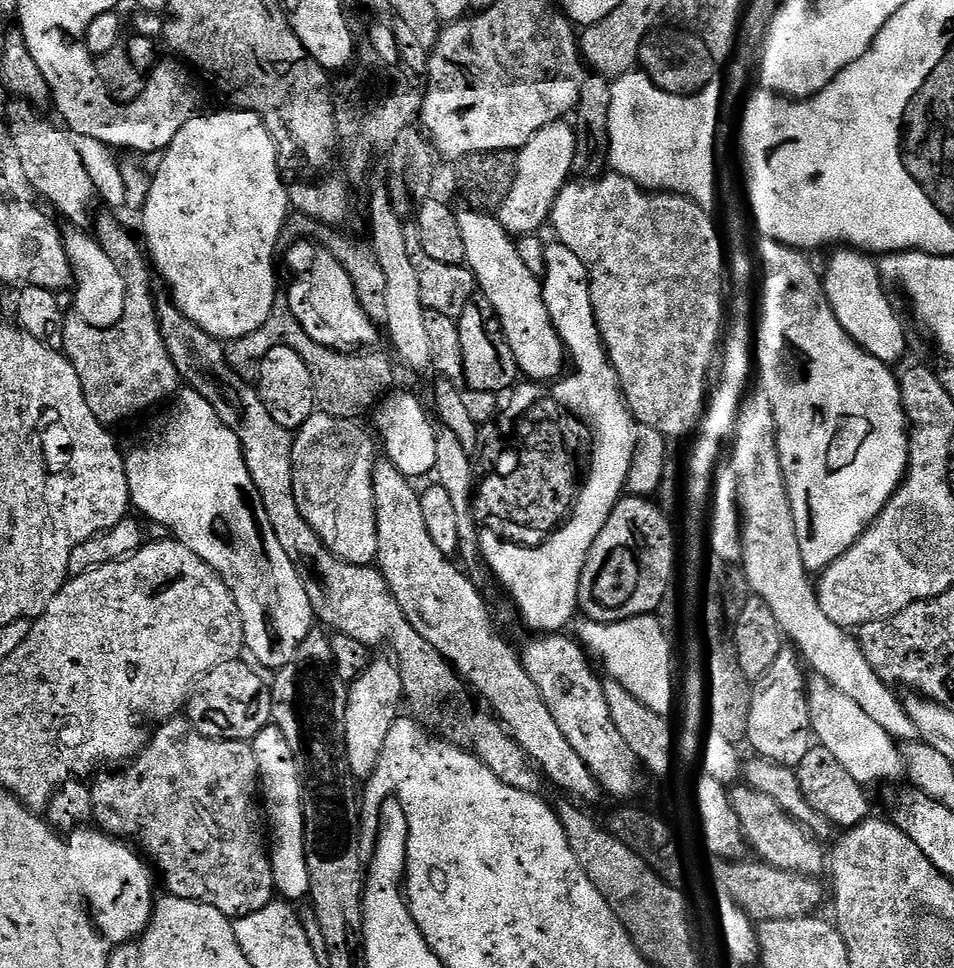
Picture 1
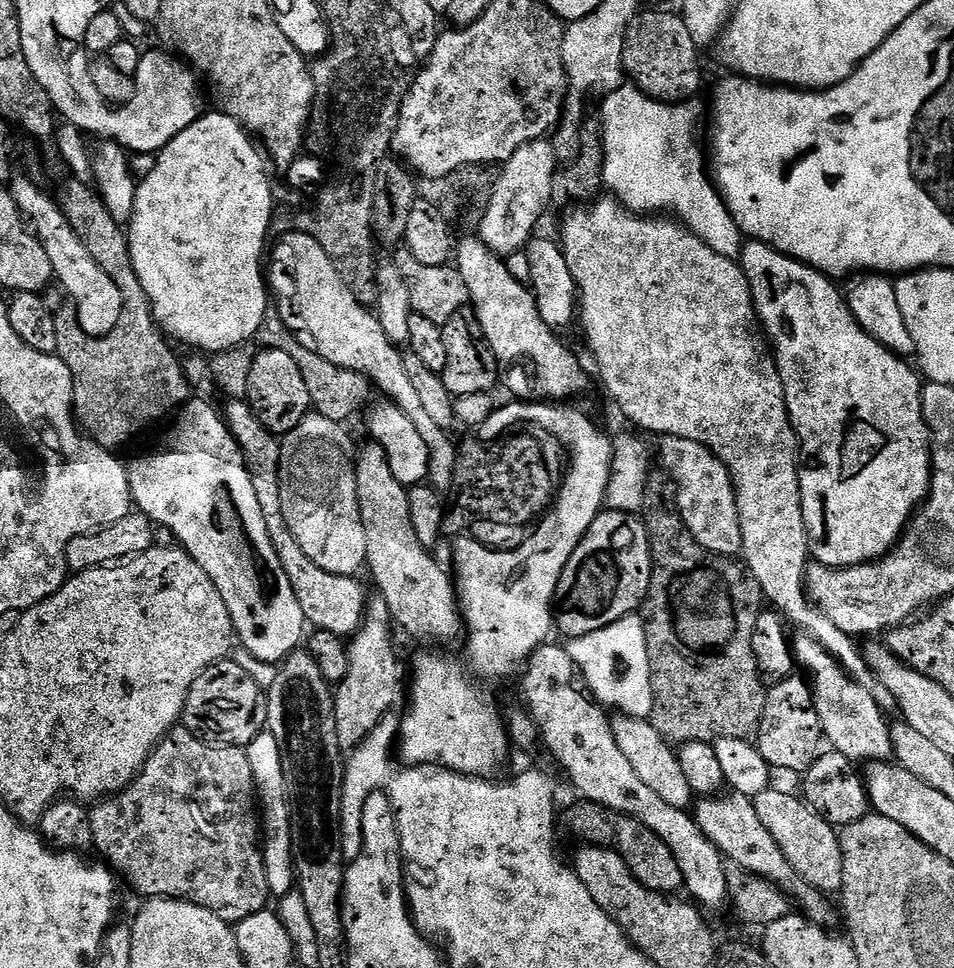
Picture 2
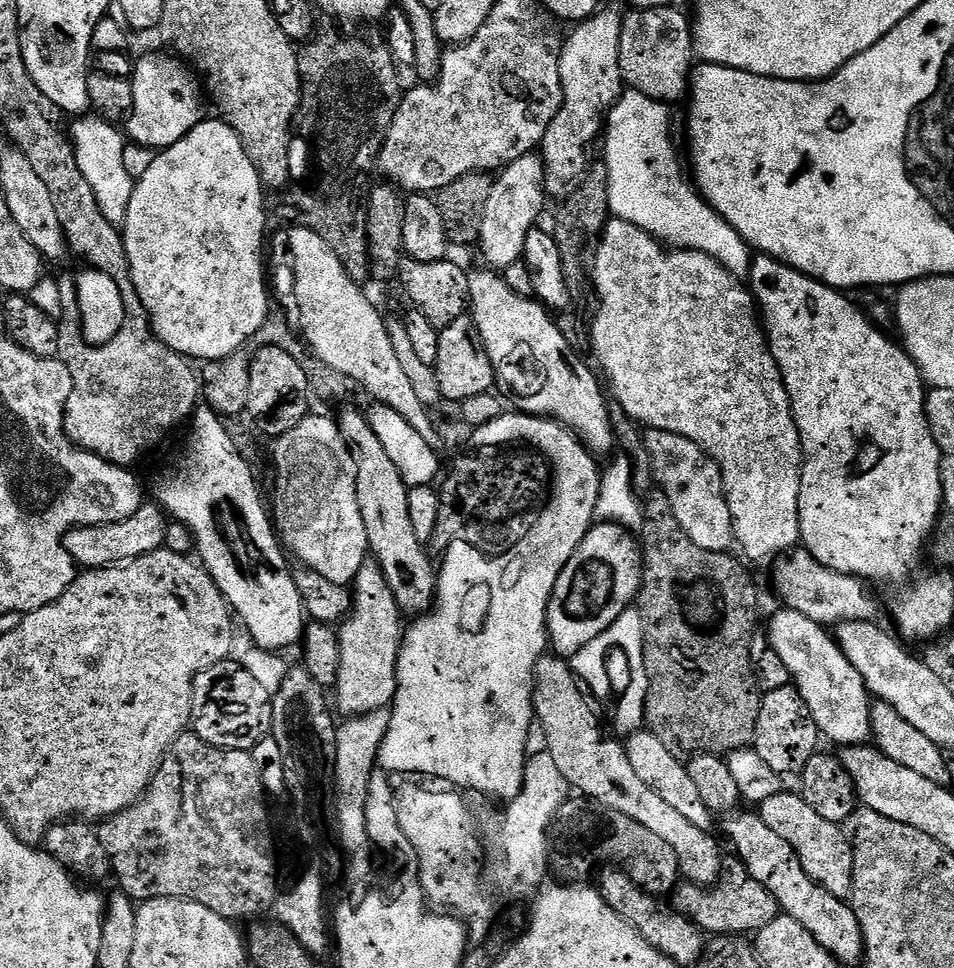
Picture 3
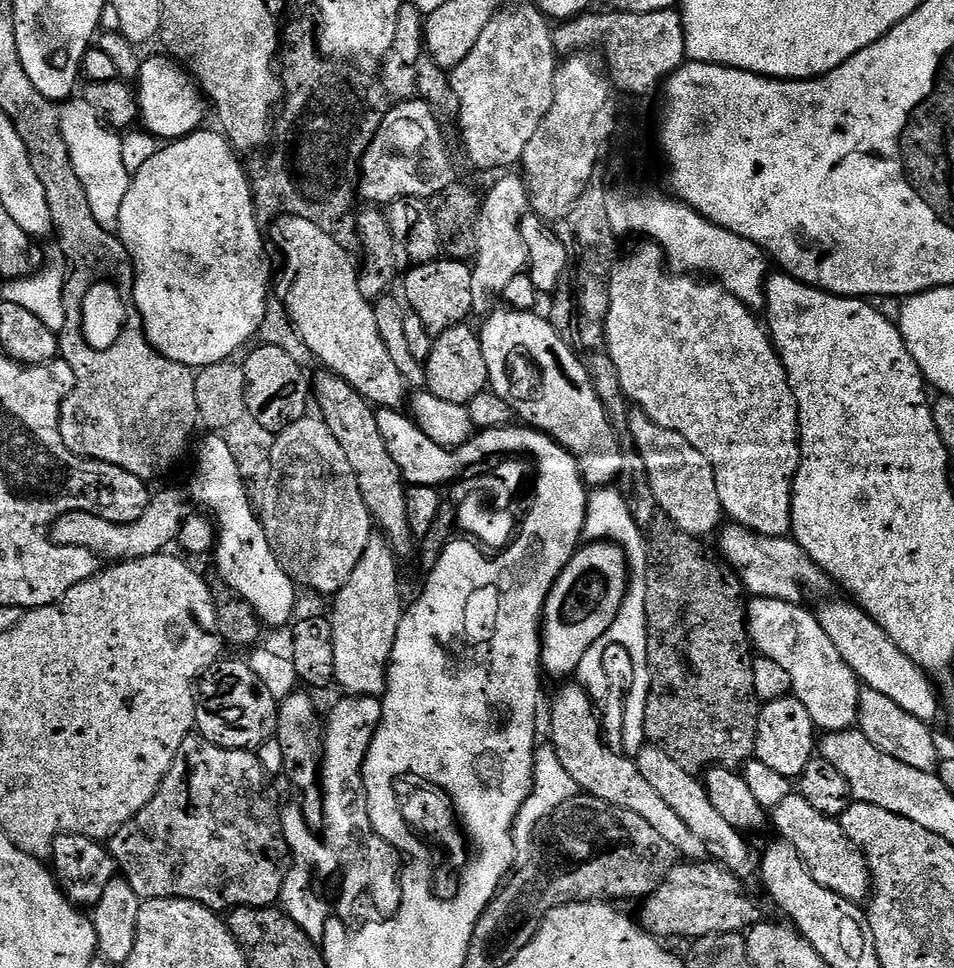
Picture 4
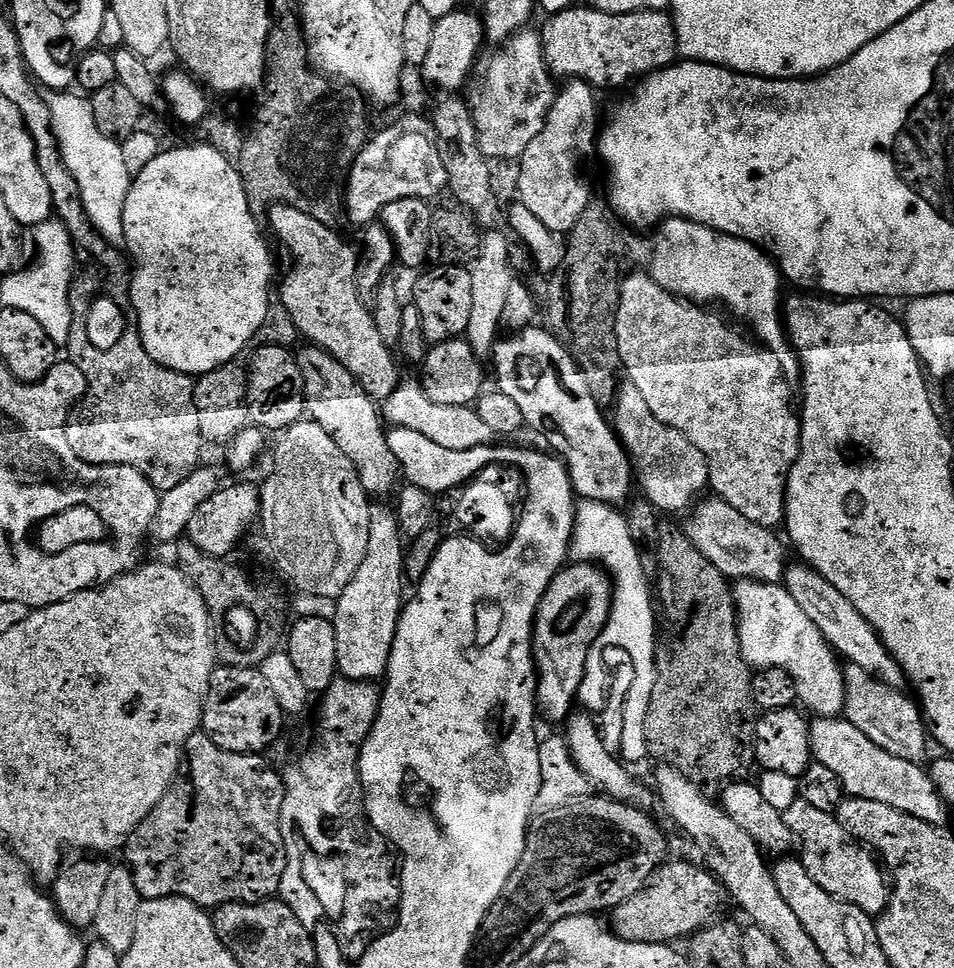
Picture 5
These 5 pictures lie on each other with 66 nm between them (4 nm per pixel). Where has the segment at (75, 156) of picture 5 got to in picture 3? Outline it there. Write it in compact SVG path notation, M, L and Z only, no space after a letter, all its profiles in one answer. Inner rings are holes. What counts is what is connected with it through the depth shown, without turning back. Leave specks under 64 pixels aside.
M84 114L79 117L76 125L71 125L70 139L76 150L78 170L90 182L90 190L94 190L94 198L98 198L98 206L102 214L113 222L122 222L126 218L126 210L130 206L130 198L134 187L134 179L125 167L123 152L126 145L126 136L120 132L115 123L109 122L102 116Z

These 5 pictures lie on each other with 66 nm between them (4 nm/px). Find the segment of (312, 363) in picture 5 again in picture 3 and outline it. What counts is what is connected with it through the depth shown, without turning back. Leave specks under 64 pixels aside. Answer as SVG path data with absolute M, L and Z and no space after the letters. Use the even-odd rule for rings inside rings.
M344 408L338 415L340 433L354 458L356 467L356 485L358 486L358 506L362 510L362 522L366 522L366 538L370 549L371 559L386 574L386 582L390 582L390 590L394 590L394 598L398 602L401 613L423 614L432 607L436 599L437 565L432 565L433 557L429 549L414 534L414 526L410 523L410 509L407 506L409 485L404 483L402 474L398 474L398 466L394 466L390 454L379 440L378 434L370 426L367 415L356 408Z

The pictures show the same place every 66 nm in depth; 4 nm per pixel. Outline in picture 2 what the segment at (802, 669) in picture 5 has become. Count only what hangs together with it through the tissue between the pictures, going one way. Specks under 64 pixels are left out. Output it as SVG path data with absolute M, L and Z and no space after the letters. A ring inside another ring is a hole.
M797 635L790 647L797 665L805 668L812 687L814 706L820 715L820 730L835 751L853 762L884 762L892 756L892 733L889 721L884 721L885 713L874 702L860 683L852 679L840 663L831 656L812 636Z

